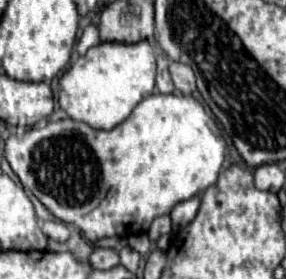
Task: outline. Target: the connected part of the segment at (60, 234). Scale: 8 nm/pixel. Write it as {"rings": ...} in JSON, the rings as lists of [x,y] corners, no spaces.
{"rings":[[[50,220],[50,222],[44,222],[44,224],[42,224],[42,232],[44,232],[48,238],[58,240],[58,242],[68,240],[68,236],[70,236],[70,232],[68,232],[66,224],[62,224],[60,220]]]}

